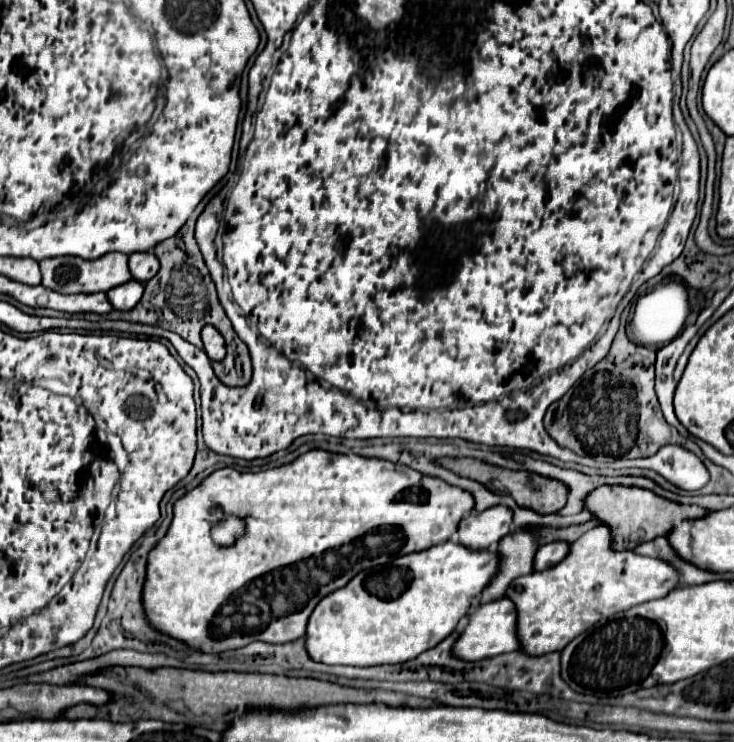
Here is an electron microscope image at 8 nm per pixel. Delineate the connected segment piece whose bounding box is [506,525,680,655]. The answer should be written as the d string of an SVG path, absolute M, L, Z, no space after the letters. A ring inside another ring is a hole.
M598 525L592 531L584 533L578 541L572 543L570 553L564 561L558 565L536 571L526 577L518 577L512 587L508 587L508 599L516 603L518 609L518 637L522 643L522 649L530 655L542 655L550 651L562 651L564 645L568 645L576 635L598 623L600 619L610 617L612 613L626 611L630 607L642 605L652 599L666 597L670 591L680 587L680 571L664 561L640 555L636 551L614 551L612 549L612 529L606 525Z

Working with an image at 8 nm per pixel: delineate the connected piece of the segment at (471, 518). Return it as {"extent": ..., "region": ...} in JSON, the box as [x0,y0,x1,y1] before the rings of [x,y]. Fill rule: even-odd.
{"extent":[458,505,512,549],"region":[[[494,505],[484,511],[472,511],[460,521],[458,541],[472,549],[490,549],[512,531],[512,509]]]}

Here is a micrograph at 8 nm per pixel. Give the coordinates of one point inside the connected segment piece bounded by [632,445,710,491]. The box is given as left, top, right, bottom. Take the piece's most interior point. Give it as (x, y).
(680, 466)

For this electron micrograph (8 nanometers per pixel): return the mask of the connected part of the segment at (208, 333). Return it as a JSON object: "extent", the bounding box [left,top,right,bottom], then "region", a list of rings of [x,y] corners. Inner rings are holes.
{"extent":[202,325,226,361],"region":[[[206,325],[202,329],[202,341],[204,341],[204,351],[212,361],[220,361],[226,355],[226,345],[224,345],[224,337],[220,335],[220,331],[216,331],[216,327]]]}

